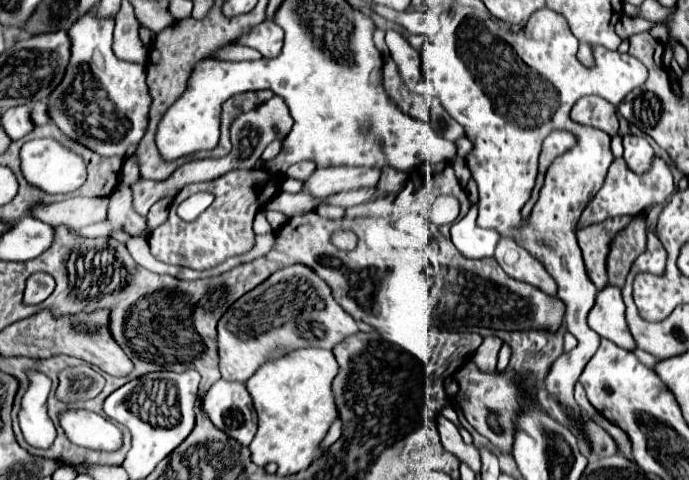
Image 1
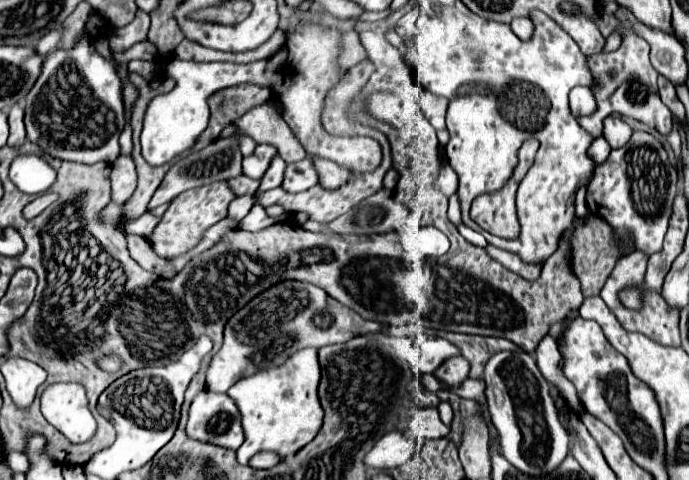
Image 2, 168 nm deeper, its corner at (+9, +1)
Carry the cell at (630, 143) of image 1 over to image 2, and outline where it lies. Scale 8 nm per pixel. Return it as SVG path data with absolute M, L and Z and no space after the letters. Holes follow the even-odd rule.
M608 116L604 120L604 132L602 134L612 148L622 148L630 140L632 128L620 116Z

